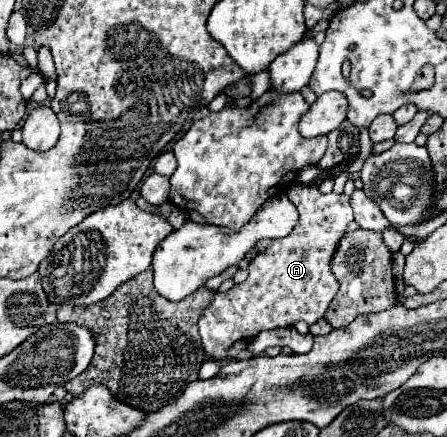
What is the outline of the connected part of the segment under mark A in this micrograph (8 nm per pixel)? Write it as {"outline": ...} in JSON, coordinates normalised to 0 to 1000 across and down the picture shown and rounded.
{"outline":[[[662,416],[644,435],[644,453],[671,490],[658,526],[613,549],[600,572],[559,600],[555,636],[541,650],[519,654],[501,673],[483,668],[474,696],[443,732],[456,805],[479,824],[506,824],[528,778],[559,778],[586,755],[640,751],[667,732],[680,732],[689,746],[707,741],[756,668],[756,641],[738,618],[738,600],[756,554],[774,535],[774,517],[792,503],[779,449],[720,444],[711,426]]]}

